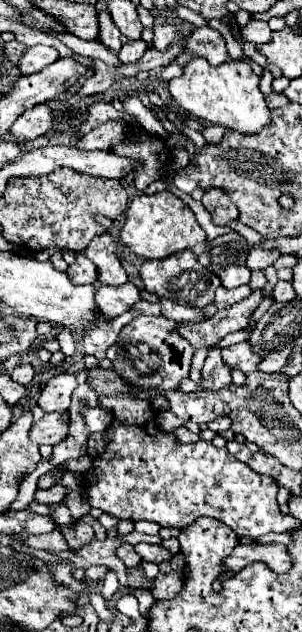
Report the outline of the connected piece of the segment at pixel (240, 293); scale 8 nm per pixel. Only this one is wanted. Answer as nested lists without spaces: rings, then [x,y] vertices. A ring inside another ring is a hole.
[[[240,285],[240,287],[236,287],[236,289],[220,287],[218,293],[216,293],[214,305],[216,305],[218,309],[226,309],[226,307],[230,307],[230,305],[234,305],[234,303],[246,299],[250,293],[252,293],[252,287],[250,287],[250,285]]]

